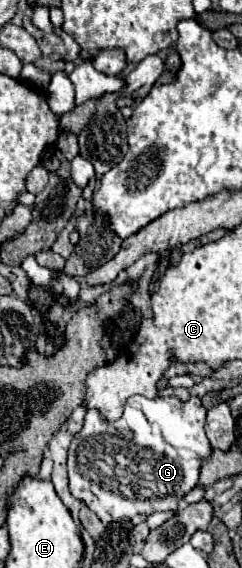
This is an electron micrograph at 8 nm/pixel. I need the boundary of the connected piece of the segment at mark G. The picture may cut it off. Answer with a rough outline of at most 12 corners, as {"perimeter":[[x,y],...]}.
{"perimeter":[[198,397],[88,411],[70,493],[104,523],[178,511],[212,455]]}

